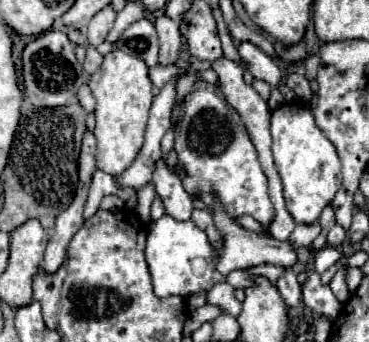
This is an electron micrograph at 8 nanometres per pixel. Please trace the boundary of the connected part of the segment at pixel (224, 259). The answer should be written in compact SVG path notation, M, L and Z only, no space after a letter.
M202 193L198 195L202 197L202 201L206 201L212 209L212 217L214 217L214 223L218 227L218 231L224 235L224 241L222 241L222 247L214 249L214 253L218 255L218 265L216 269L226 277L230 271L234 269L244 269L244 267L250 267L250 265L260 265L260 263L272 263L272 265L280 265L280 267L292 267L296 265L298 261L298 249L300 247L306 247L312 251L312 241L320 235L322 227L320 225L296 225L296 229L292 231L292 237L288 237L288 241L276 241L274 237L264 237L260 233L252 233L252 231L246 231L242 229L238 223L234 223L232 217L228 217L228 213L216 203L214 195L212 193Z

